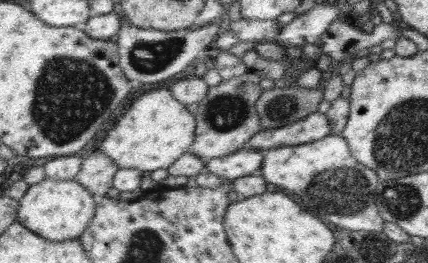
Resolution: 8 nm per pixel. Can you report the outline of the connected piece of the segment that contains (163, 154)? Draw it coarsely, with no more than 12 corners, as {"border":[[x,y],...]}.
{"border":[[172,88],[136,99],[96,150],[168,170],[192,152],[196,114]]}

